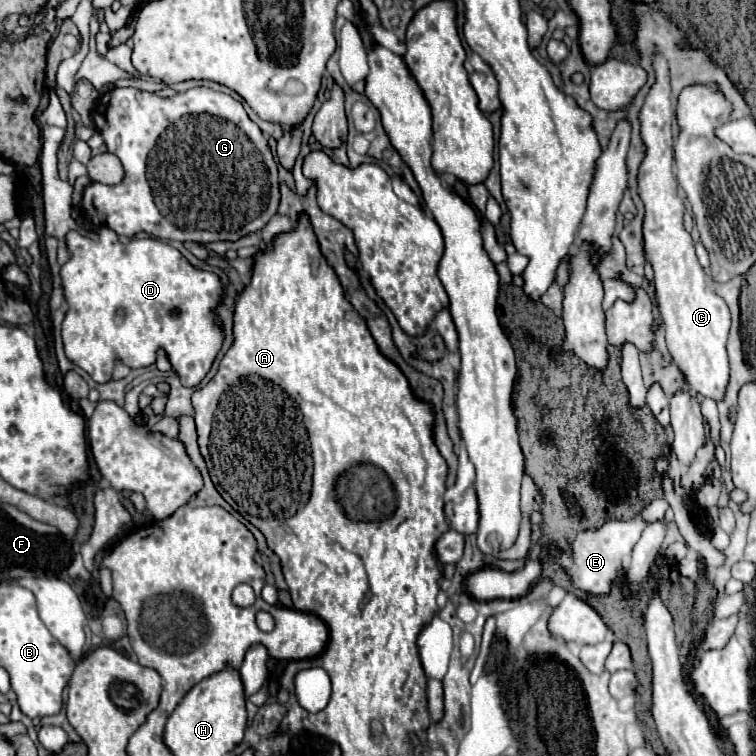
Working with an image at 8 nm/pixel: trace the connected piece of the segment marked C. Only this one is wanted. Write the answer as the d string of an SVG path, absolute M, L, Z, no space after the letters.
M662 56L654 60L656 66L656 84L652 86L642 110L640 110L640 124L642 124L642 140L648 146L648 154L640 166L638 188L642 202L646 206L644 218L644 252L648 262L654 268L654 284L660 314L666 326L666 344L668 352L682 372L686 384L706 398L720 402L724 398L730 368L728 368L728 354L726 354L726 338L730 330L730 310L726 302L716 296L716 292L706 286L706 274L698 264L694 242L690 234L684 230L682 214L684 204L672 174L672 100L670 100L670 84L668 84L668 66Z

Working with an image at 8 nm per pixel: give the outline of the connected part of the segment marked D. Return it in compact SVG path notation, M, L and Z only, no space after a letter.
M102 228L98 232L98 240L70 230L66 234L66 246L70 260L60 266L64 298L68 302L68 316L62 322L66 358L88 372L94 382L106 384L112 378L114 362L120 360L128 368L148 368L154 366L156 352L164 350L182 384L186 388L198 386L212 368L224 342L224 328L222 324L216 324L216 308L224 298L220 276L194 268L166 242L154 238L120 242L112 228Z

